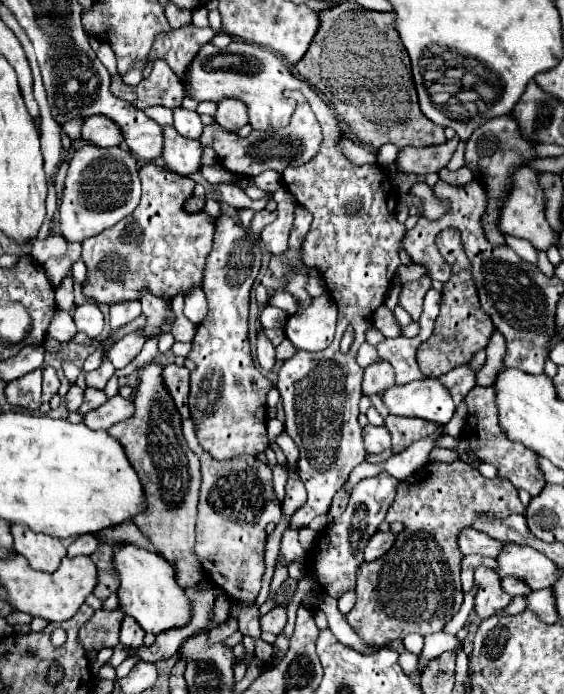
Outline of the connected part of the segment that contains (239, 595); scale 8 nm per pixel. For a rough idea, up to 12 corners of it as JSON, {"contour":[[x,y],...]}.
{"contour":[[200,457],[196,555],[234,601],[254,603],[266,525],[280,521],[272,469]]}

